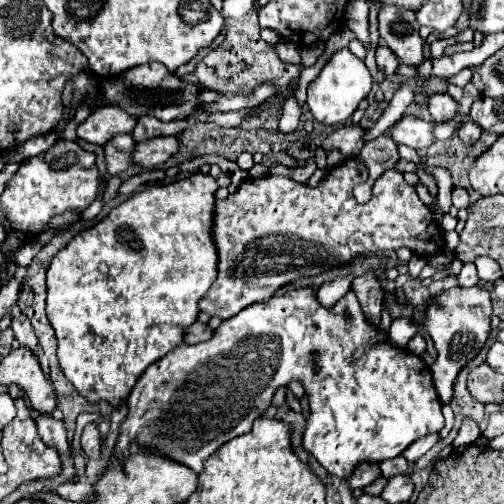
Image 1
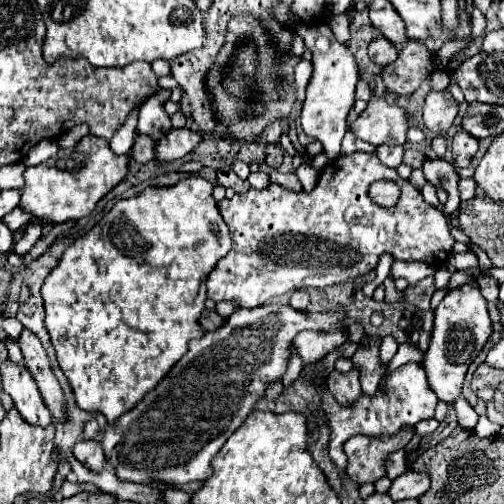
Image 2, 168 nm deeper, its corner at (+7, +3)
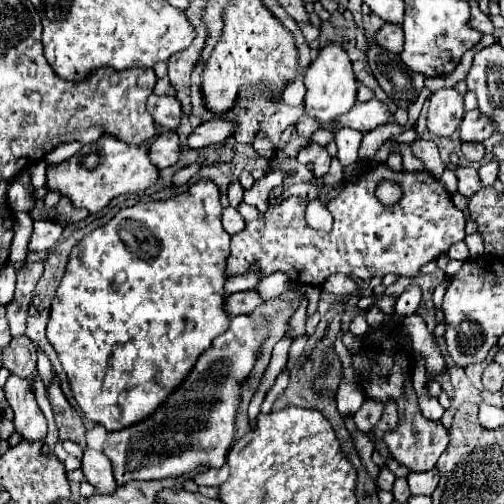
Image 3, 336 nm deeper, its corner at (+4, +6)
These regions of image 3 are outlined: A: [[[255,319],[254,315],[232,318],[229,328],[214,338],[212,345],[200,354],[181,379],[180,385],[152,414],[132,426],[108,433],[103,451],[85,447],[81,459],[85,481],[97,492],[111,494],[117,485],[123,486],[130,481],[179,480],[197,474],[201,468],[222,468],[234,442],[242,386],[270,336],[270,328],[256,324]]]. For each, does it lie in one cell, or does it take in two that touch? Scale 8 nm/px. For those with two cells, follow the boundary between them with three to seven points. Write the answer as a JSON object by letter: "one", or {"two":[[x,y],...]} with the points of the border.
{"A":{"two":[[103,451],[109,459],[112,476],[117,484]]}}

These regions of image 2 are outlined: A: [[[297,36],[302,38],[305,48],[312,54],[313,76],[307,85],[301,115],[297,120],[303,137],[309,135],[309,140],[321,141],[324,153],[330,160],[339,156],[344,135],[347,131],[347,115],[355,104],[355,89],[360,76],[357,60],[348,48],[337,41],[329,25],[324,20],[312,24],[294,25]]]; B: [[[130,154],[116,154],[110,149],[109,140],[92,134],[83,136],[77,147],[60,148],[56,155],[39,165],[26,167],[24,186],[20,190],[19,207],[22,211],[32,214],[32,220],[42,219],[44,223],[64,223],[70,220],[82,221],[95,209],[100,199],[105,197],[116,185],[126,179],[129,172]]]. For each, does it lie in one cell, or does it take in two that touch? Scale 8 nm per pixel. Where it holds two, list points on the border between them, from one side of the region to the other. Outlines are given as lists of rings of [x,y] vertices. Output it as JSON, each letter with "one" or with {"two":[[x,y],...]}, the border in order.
{"A":"one","B":"one"}

